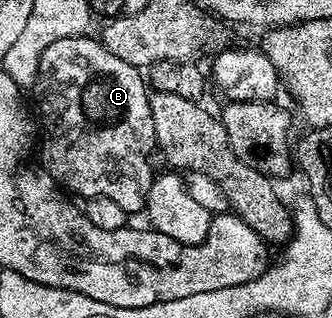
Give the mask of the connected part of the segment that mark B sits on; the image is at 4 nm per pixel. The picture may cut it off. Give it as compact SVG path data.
M90 37L56 40L40 56L39 72L32 87L34 98L38 101L36 114L41 129L42 126L46 129L46 139L40 142L40 166L54 177L63 191L71 195L79 194L82 200L108 197L120 204L129 216L141 215L156 177L150 157L156 154L158 144L156 128L152 128L148 82L139 67L120 60L120 56L108 52L101 40Z

